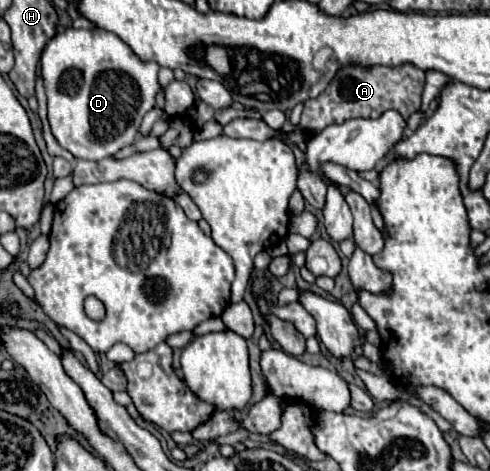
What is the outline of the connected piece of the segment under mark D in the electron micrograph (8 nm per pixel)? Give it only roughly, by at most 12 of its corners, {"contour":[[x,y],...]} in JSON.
{"contour":[[66,28],[40,62],[62,148],[136,140],[160,66],[116,34]]}

